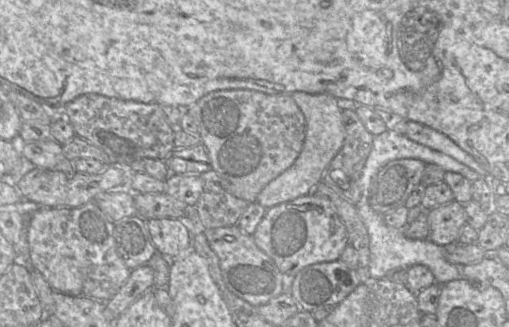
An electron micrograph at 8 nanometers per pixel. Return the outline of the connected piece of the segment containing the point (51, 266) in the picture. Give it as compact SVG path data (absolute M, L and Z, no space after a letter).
M94 200L74 208L39 207L28 217L29 267L39 271L55 291L106 303L117 293L131 273L117 252L114 226L115 223L102 212Z

